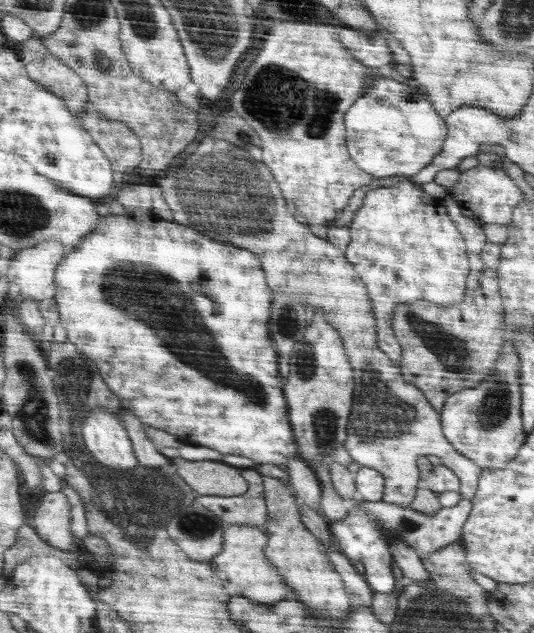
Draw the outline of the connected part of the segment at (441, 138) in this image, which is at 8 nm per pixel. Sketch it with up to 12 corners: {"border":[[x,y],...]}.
{"border":[[370,77],[345,115],[350,158],[411,178],[444,149],[422,90]]}

